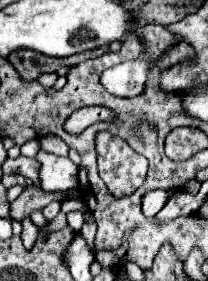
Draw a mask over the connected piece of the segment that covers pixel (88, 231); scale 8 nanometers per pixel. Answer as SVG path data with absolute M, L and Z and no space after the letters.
M85 214L85 224L83 224L83 228L81 228L81 236L85 238L87 246L89 246L93 252L97 252L97 250L95 250L95 246L93 246L95 232L97 232L97 228L95 228L95 222L89 222L89 214Z

